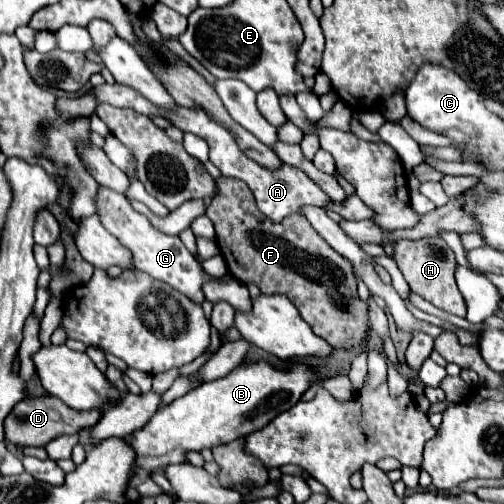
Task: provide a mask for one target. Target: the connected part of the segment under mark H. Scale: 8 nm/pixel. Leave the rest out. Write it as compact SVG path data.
M429 236L419 240L399 240L399 244L395 244L395 262L403 272L411 292L419 294L421 298L429 300L431 304L435 304L445 312L451 312L461 318L465 316L465 302L463 302L463 296L459 296L459 290L455 284L455 268L457 268L455 254L445 244L443 238Z

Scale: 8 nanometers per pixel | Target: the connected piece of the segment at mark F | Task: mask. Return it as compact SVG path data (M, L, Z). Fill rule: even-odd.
M229 176L217 178L217 196L207 206L207 216L211 218L217 244L227 262L229 272L243 284L255 284L263 294L285 294L301 312L301 316L311 324L315 334L323 336L333 348L353 348L363 346L371 338L371 322L369 322L369 302L363 302L357 294L357 278L353 274L353 266L347 258L339 256L321 236L311 228L305 216L291 214L279 224L271 218L263 216L255 204L253 192L243 184L243 180L235 180Z

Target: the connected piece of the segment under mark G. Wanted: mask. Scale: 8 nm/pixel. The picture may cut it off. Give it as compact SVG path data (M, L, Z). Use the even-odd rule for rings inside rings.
M109 188L99 190L97 196L97 214L103 222L103 226L121 240L121 244L125 244L131 252L133 252L133 260L135 260L135 268L141 272L147 272L151 278L161 280L169 286L173 286L177 292L181 292L183 296L187 296L191 302L195 304L203 304L205 294L203 294L203 284L211 282L211 280L219 280L219 282L229 282L231 274L225 274L221 278L215 278L211 274L207 274L201 266L201 262L185 248L185 244L181 242L179 236L167 236L155 228L151 228L151 224L147 222L145 216L137 214L131 206L129 200L125 196L119 196L117 192L111 192Z

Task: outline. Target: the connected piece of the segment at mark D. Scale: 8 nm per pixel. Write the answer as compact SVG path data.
M41 396L41 398L23 398L15 404L13 412L5 418L5 440L13 446L25 448L25 446L45 446L53 438L67 434L67 432L79 432L85 426L97 424L101 418L101 412L77 412L71 410L67 404L59 402L53 396Z

